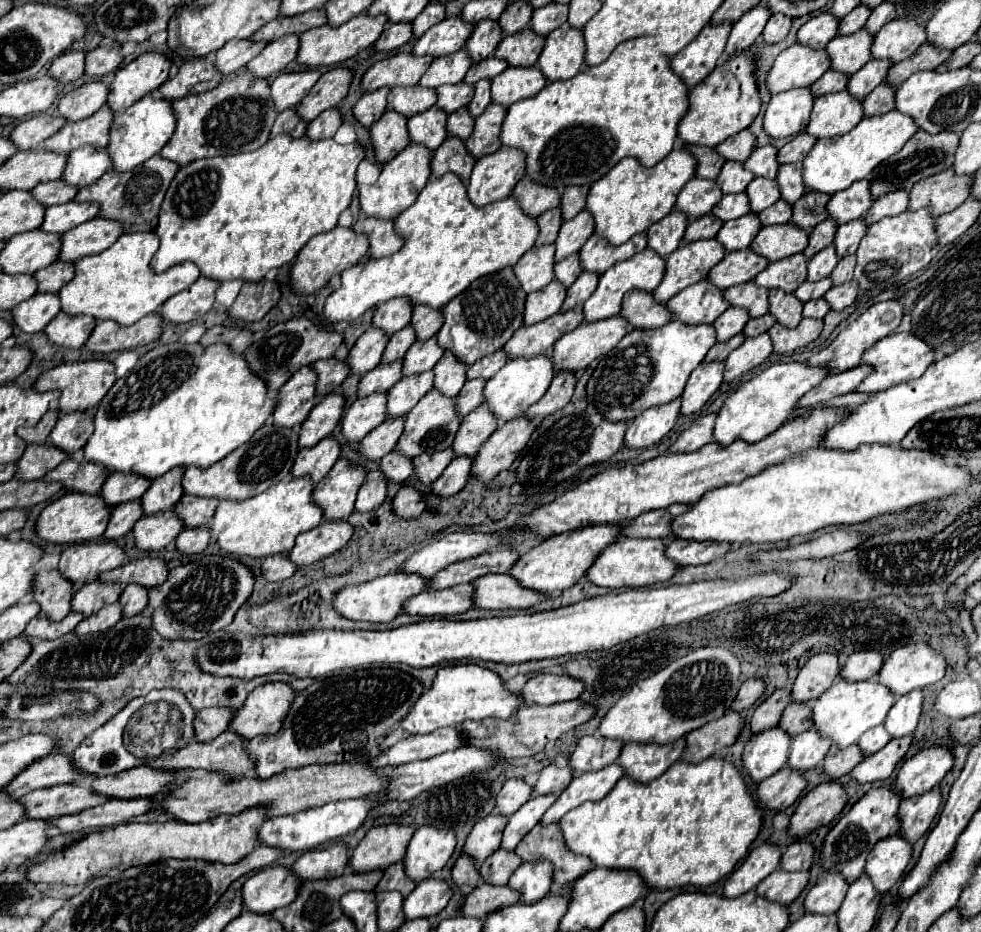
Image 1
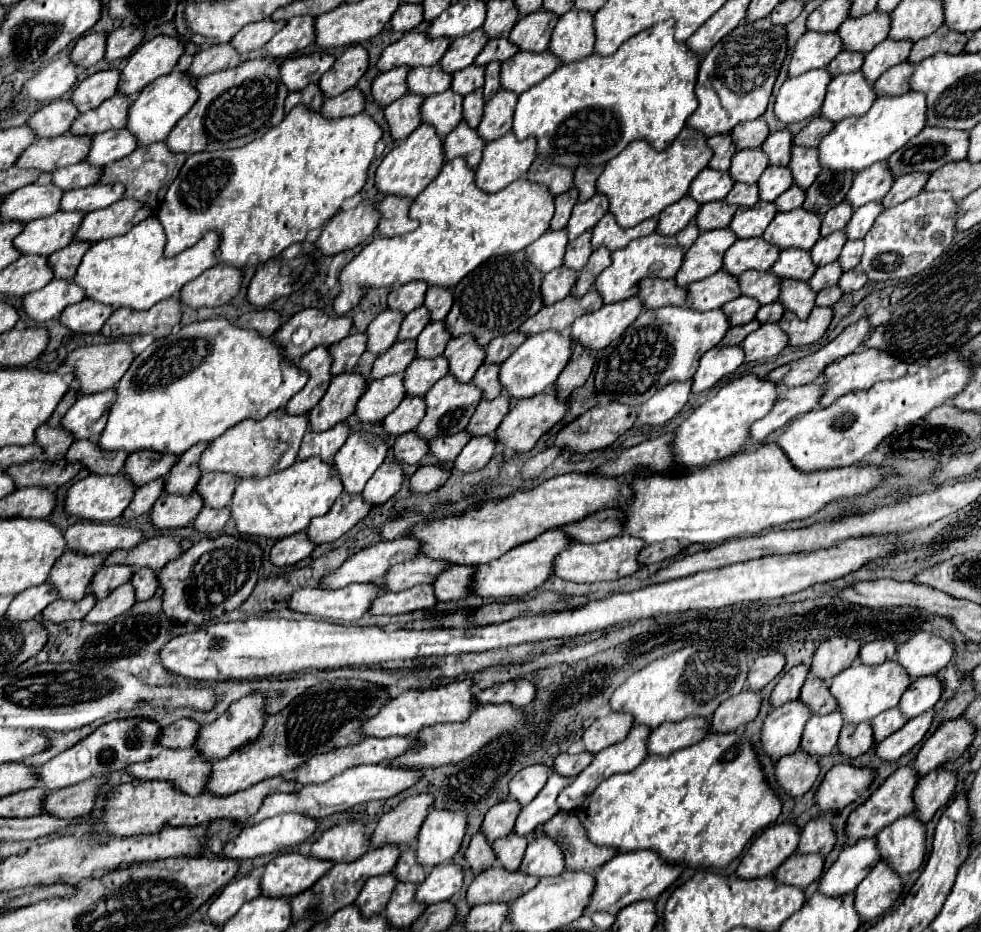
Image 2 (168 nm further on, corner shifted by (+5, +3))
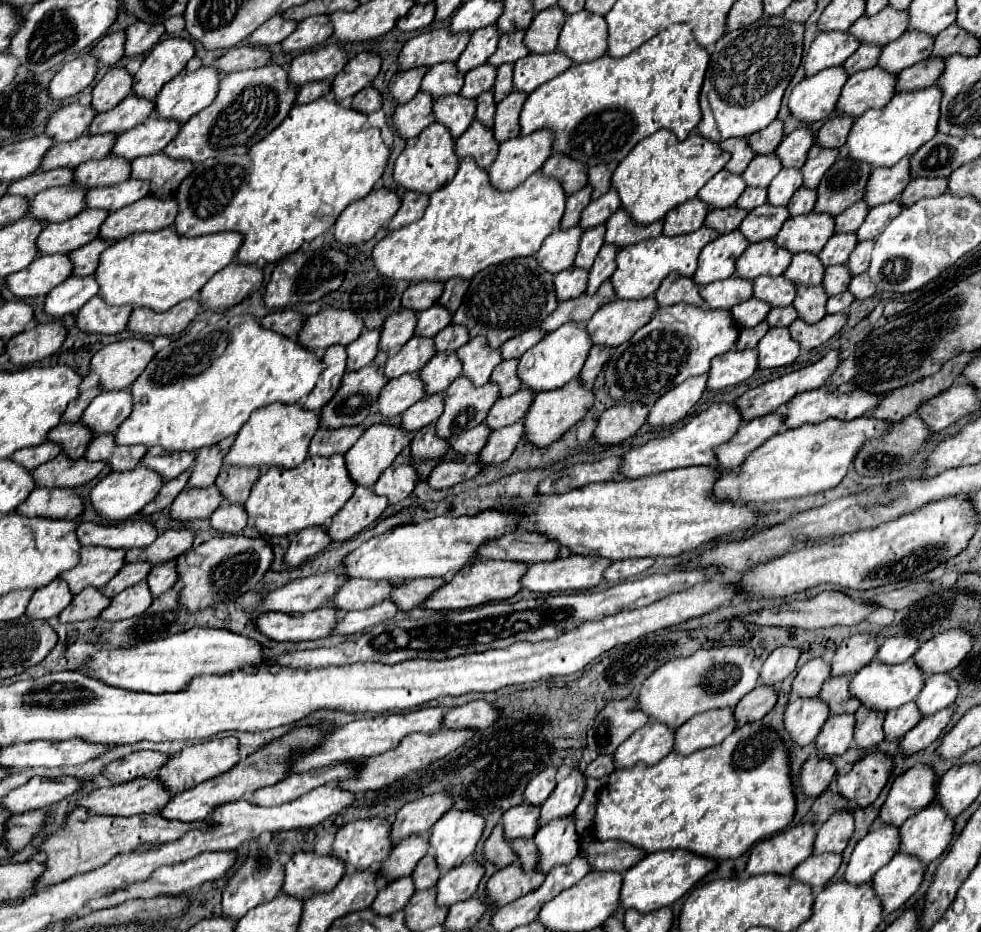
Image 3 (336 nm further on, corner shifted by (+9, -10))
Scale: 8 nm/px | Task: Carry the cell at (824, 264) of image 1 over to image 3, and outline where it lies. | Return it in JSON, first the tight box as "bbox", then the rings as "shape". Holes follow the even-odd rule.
{"bbox":[818,233,858,267],"shape":[[[836,233],[836,235],[832,235],[830,241],[826,243],[826,247],[818,253],[824,267],[846,263],[852,249],[856,247],[856,243],[858,243],[856,233]]]}

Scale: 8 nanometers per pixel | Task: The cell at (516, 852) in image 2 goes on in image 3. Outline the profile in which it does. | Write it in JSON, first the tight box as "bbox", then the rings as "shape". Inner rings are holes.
{"bbox":[512,839,538,871],"shape":[[[516,839],[516,841],[512,841],[512,849],[518,853],[518,859],[520,859],[520,865],[524,871],[536,869],[538,849],[532,839]]]}

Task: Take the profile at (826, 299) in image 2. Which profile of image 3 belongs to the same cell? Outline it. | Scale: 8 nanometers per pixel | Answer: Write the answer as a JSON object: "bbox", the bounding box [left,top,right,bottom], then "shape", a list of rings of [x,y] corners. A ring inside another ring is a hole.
{"bbox":[826,291,856,313],"shape":[[[844,291],[844,293],[836,295],[836,297],[830,297],[830,301],[828,301],[828,305],[826,305],[826,307],[828,307],[828,313],[846,311],[854,299],[856,299],[856,297],[852,297],[850,291]]]}

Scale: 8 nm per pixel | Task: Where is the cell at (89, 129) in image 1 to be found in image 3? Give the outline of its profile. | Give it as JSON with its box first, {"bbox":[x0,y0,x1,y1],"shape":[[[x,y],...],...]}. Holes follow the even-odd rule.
{"bbox":[88,93,154,135],"shape":[[[130,93],[122,103],[118,103],[112,111],[98,113],[96,119],[92,121],[88,133],[98,135],[98,133],[124,133],[140,123],[144,123],[152,113],[154,113],[154,99],[144,99],[134,93]]]}

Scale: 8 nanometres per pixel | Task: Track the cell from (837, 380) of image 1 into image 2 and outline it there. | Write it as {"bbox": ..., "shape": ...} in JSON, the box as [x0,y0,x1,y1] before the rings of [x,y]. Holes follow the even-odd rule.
{"bbox":[750,382,824,442],"shape":[[[818,382],[794,386],[794,388],[782,386],[774,408],[764,416],[764,420],[758,420],[756,424],[752,424],[750,438],[756,442],[762,442],[770,432],[788,424],[792,418],[816,408],[820,404],[822,390],[824,390],[824,384],[818,384]]]}

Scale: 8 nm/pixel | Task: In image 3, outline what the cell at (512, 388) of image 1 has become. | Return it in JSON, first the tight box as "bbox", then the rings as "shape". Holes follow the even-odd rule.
{"bbox":[518,323,594,391],"shape":[[[576,323],[562,325],[562,327],[554,329],[552,333],[548,333],[538,345],[528,349],[520,357],[518,377],[520,377],[522,385],[532,387],[534,391],[558,389],[580,375],[580,369],[582,369],[584,361],[588,359],[588,349],[592,349],[592,345],[594,343],[592,343],[592,337],[588,337],[586,325],[576,325]]]}

